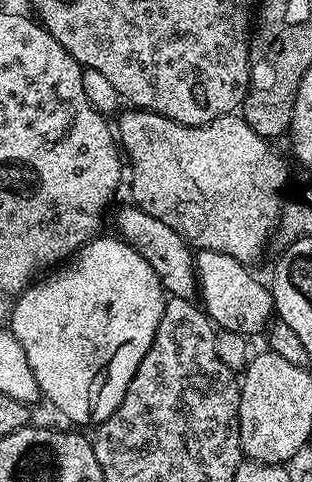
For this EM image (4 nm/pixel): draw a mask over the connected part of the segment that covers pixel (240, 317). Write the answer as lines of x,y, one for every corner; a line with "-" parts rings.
197,250
196,286
203,312
222,331
236,331
239,335
253,337
269,326
274,315
272,293
251,275
249,268
226,253

